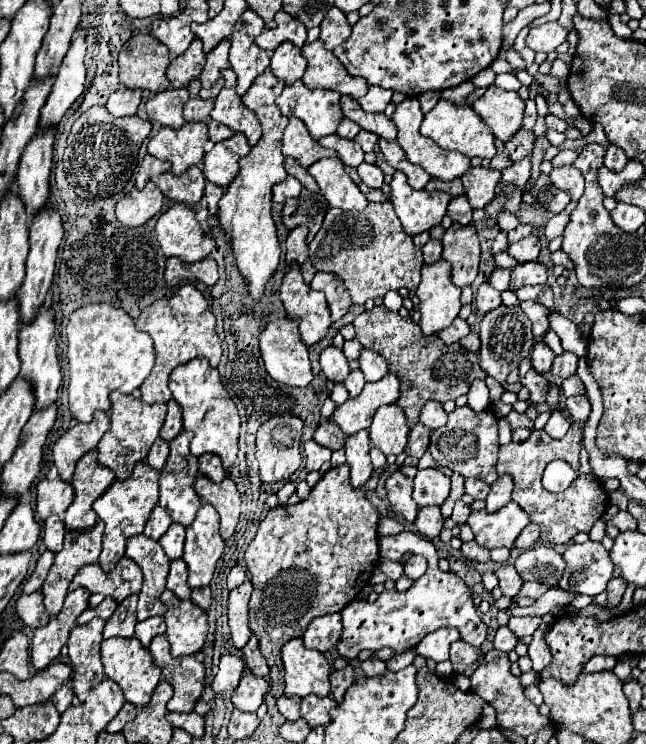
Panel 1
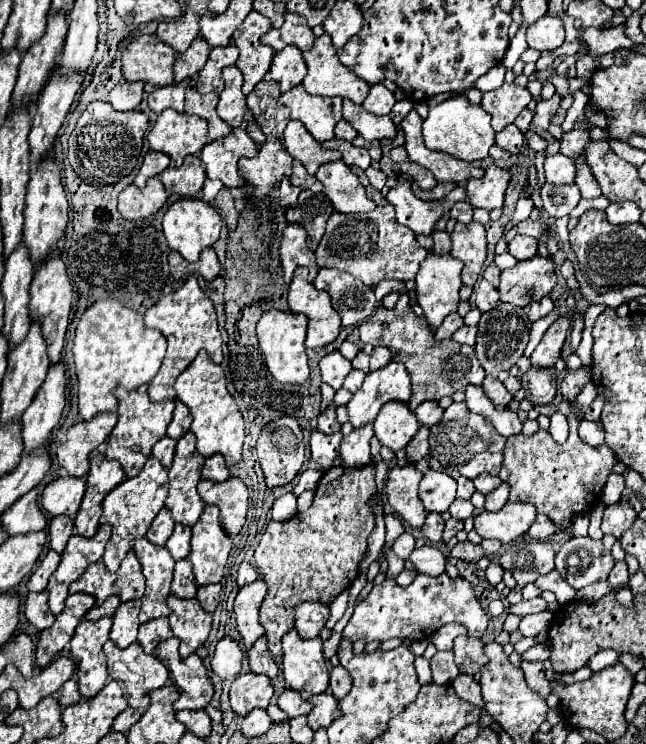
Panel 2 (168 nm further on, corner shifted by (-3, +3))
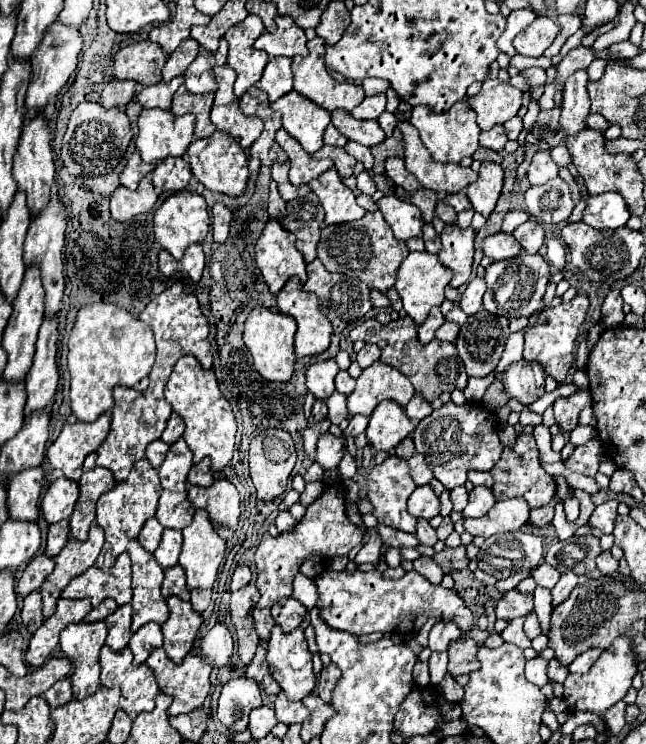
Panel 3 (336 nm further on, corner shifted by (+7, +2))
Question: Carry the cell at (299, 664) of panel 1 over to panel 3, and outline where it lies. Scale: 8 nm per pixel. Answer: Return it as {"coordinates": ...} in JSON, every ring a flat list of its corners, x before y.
{"coordinates":[[279,625,271,629,267,663,275,681,291,701,301,701,313,693,317,679,311,667,311,651,307,649,301,627,291,633,281,633]]}

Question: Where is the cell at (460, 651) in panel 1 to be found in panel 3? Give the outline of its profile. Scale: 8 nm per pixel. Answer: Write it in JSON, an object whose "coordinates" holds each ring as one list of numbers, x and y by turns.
{"coordinates":[[461,637,453,641,447,649,449,653,449,675,459,677,471,673,479,667,477,659,477,643,471,637]]}

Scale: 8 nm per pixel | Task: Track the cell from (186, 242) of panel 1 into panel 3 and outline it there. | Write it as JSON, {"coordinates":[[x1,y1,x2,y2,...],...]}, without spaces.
{"coordinates":[[179,191,175,195,171,195,157,211,155,211,155,239,159,241,159,245,169,251,175,259,181,259,185,249,193,243,203,243,203,239,209,233,209,209,207,203,201,195,191,193,191,191]]}

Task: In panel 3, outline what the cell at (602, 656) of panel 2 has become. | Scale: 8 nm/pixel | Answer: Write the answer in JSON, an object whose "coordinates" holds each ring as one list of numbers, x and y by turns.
{"coordinates":[[589,649,589,651,581,653,581,655,577,657,577,661,573,661,573,663,569,665,569,671,571,671,571,673,579,673,579,675,589,673,589,669,593,667,593,663,599,659,601,653,603,653,601,649]]}

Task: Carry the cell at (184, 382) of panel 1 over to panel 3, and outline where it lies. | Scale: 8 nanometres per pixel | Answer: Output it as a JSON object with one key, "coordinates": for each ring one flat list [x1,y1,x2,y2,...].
{"coordinates":[[193,355,181,357,165,385,165,399,185,421,185,441,193,453,193,463,211,457,211,469,221,471,233,457,235,447,235,417,229,401,217,387,217,377,211,369,203,369]]}

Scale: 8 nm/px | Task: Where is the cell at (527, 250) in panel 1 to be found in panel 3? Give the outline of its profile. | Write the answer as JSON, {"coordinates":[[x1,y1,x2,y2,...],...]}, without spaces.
{"coordinates":[[495,233,495,235,491,235,491,237,487,237,483,241,483,251,493,261,501,261,501,259,511,259,511,257,519,255,521,245,517,245,517,241,515,241,513,235]]}

